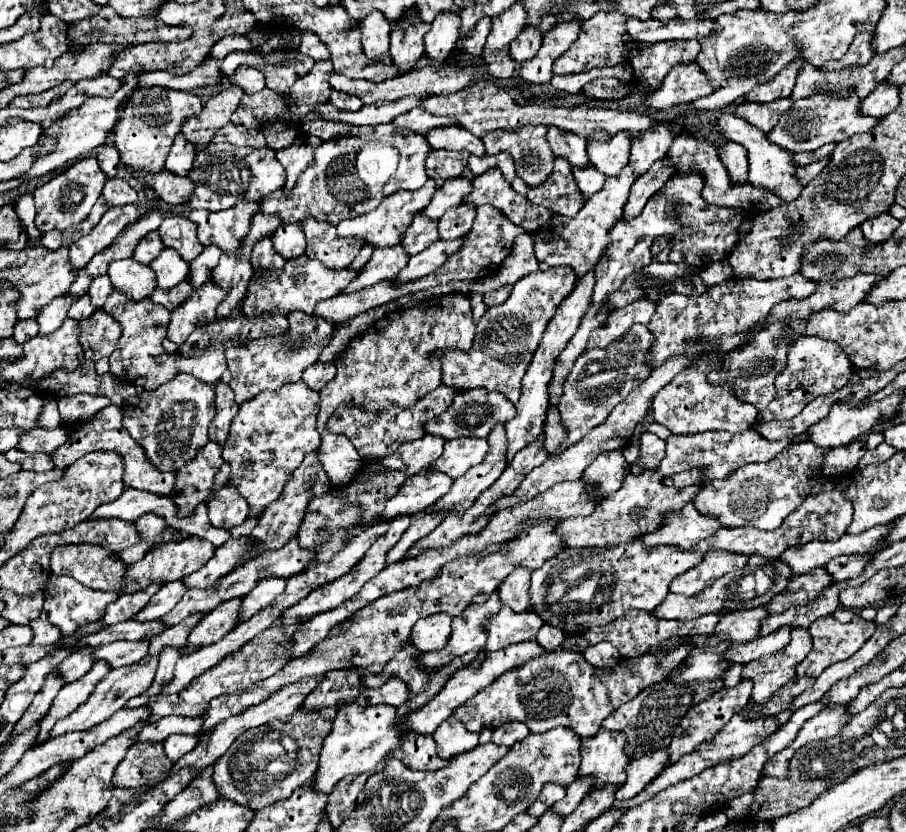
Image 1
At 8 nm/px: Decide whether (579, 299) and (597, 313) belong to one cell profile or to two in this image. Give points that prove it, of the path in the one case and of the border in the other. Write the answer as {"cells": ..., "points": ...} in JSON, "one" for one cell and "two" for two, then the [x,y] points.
{"cells":"two","points":[[569,342],[573,335],[576,335],[581,319],[589,308],[590,296],[593,296],[594,284],[596,283],[595,274],[593,273]]}

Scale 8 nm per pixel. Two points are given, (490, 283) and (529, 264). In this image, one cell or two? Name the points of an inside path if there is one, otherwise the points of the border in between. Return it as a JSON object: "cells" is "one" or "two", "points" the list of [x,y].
{"cells":"one","points":[[509,271]]}

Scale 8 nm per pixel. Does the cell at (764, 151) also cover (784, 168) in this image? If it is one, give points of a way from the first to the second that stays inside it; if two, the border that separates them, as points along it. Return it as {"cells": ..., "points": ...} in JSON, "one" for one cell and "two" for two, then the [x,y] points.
{"cells":"one","points":[[775,158]]}

